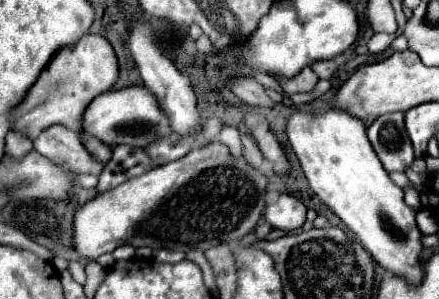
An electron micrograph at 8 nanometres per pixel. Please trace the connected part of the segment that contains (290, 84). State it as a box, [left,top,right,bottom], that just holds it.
[275,68,319,94]

